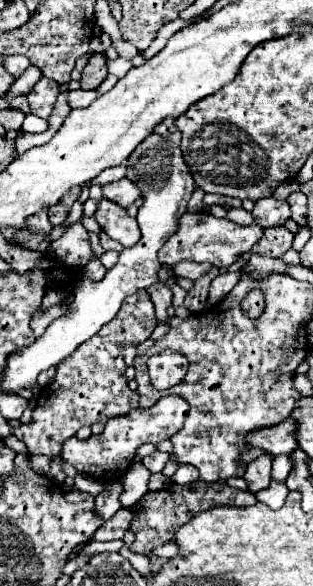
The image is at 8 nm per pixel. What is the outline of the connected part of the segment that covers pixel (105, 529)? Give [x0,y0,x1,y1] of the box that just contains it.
[95,507,131,541]

